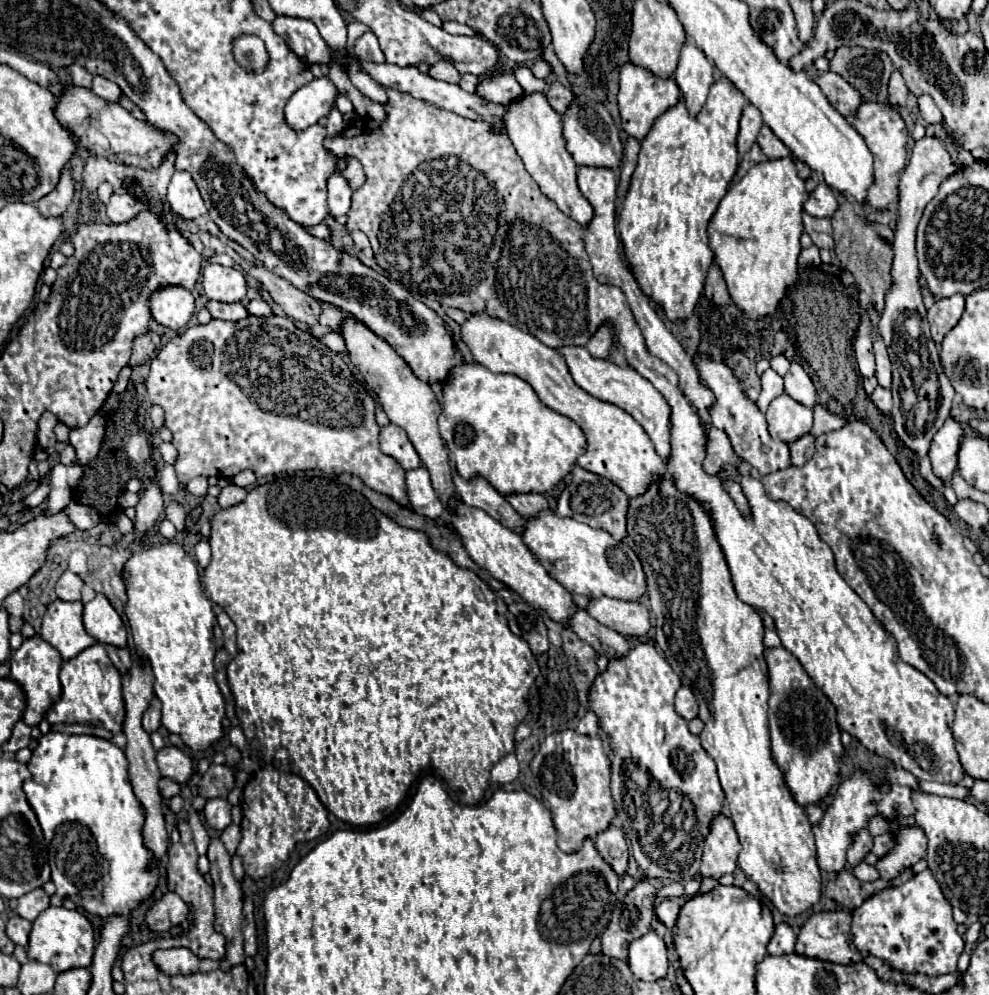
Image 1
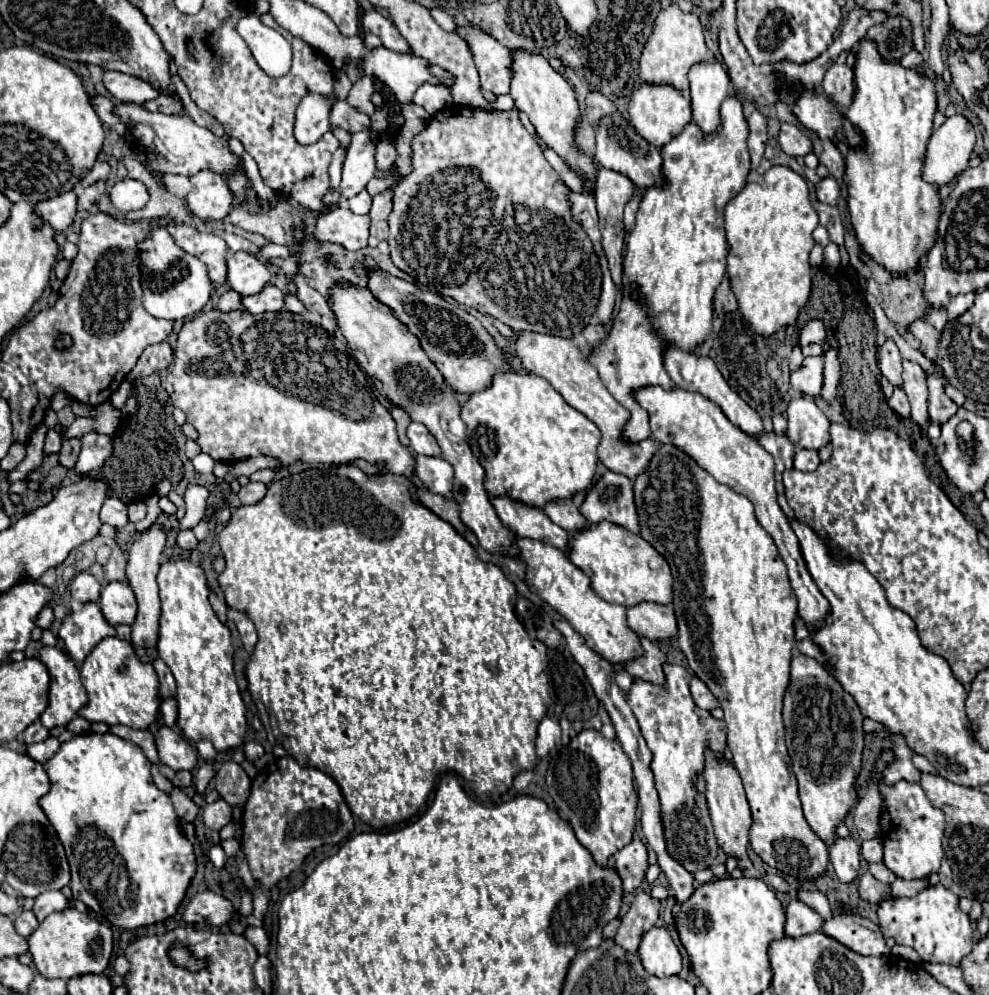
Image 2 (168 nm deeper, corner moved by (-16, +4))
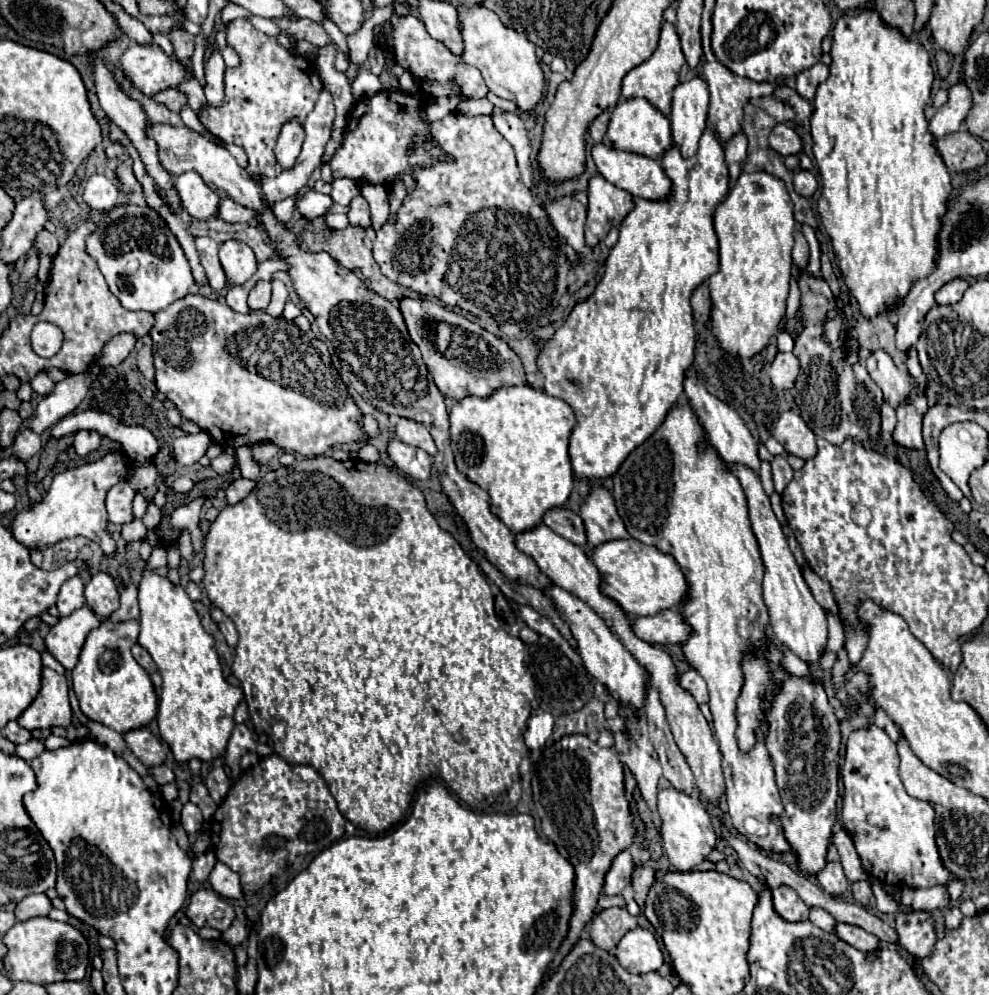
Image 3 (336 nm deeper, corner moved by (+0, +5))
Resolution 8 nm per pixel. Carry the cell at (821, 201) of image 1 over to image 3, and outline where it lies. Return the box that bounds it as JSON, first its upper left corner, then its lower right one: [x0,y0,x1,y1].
[794,170,818,196]

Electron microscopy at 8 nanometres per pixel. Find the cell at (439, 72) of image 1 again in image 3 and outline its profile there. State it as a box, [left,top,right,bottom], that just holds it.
[457,97,494,117]

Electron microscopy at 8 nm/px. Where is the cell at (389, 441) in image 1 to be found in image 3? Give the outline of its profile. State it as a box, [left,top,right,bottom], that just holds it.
[396,418,436,456]

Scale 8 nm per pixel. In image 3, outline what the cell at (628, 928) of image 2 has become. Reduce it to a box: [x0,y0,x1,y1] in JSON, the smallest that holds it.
[590,908,638,950]

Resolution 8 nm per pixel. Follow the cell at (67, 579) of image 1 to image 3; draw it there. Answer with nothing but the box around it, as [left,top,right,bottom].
[56,576,86,616]

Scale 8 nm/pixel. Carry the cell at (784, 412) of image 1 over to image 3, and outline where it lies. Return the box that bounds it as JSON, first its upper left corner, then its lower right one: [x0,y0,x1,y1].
[774,412,816,460]

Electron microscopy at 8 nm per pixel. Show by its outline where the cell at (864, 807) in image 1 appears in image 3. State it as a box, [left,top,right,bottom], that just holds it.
[818,862,850,896]

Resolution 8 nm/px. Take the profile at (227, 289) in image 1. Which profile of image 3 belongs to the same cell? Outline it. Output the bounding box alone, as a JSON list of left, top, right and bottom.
[220,240,258,284]

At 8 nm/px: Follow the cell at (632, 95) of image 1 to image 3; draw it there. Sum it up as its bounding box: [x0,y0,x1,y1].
[606,98,672,160]

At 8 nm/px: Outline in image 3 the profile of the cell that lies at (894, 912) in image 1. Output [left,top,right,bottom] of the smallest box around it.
[896,912,936,958]

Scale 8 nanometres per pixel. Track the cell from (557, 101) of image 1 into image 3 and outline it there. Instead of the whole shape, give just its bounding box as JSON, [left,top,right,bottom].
[590,110,610,144]

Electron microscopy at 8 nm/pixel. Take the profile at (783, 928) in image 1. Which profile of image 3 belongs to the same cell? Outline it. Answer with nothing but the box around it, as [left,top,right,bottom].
[772,886,810,922]

